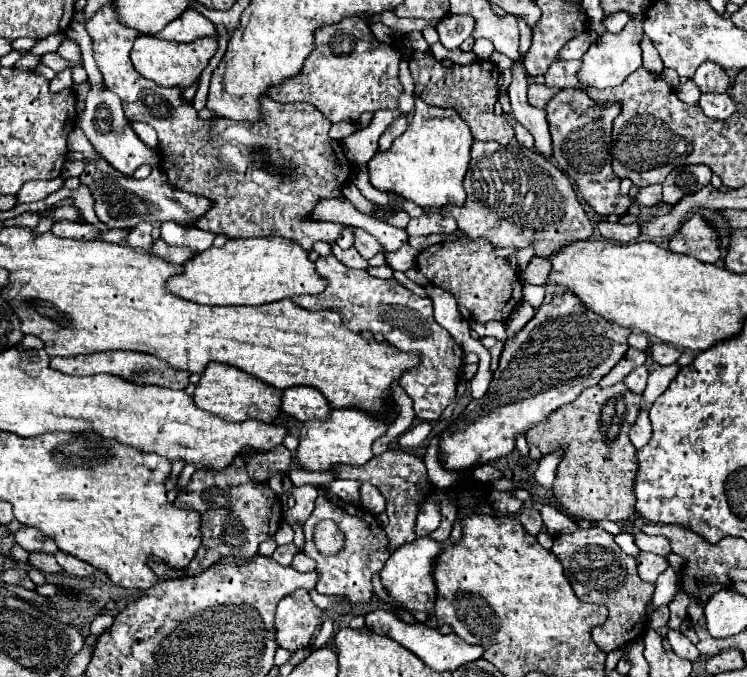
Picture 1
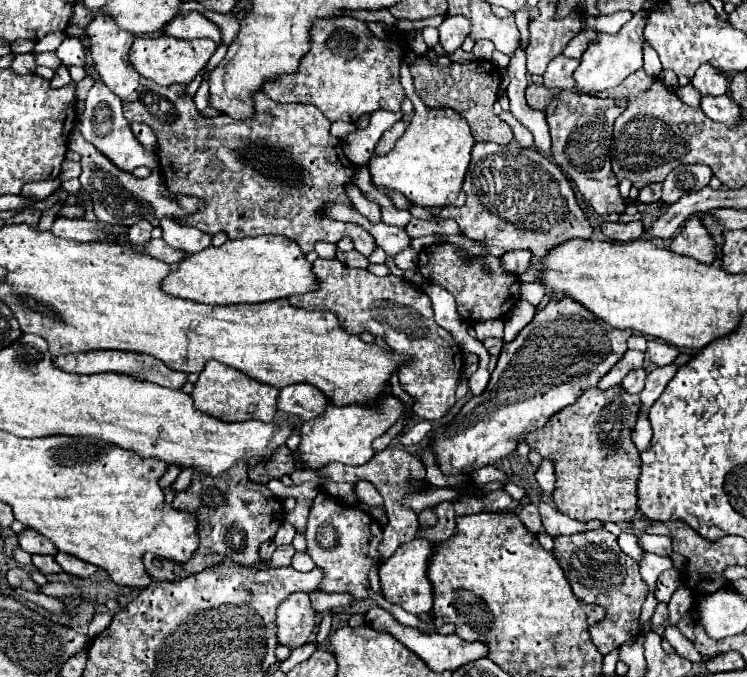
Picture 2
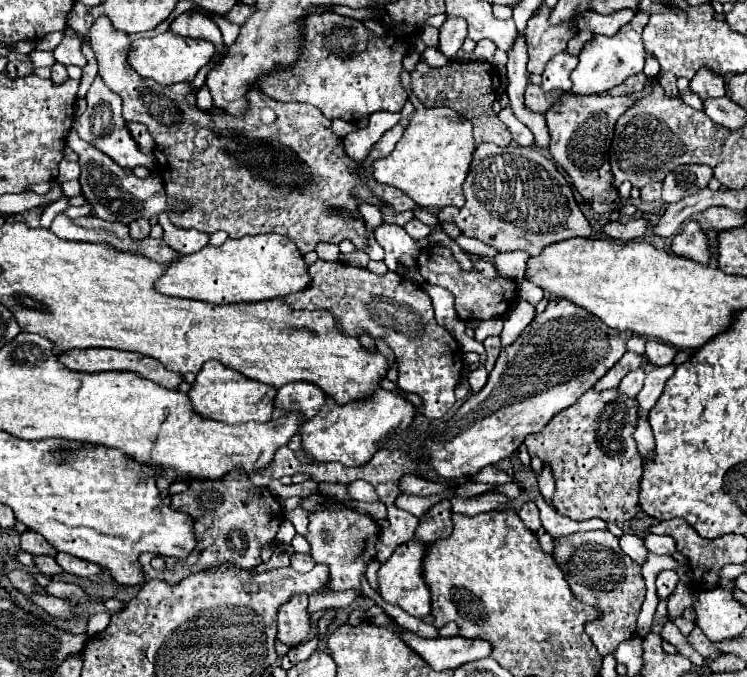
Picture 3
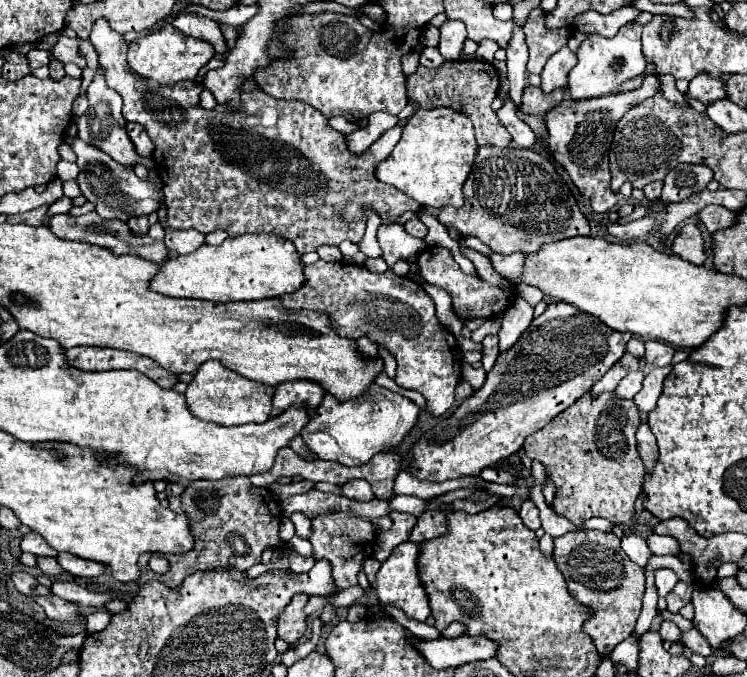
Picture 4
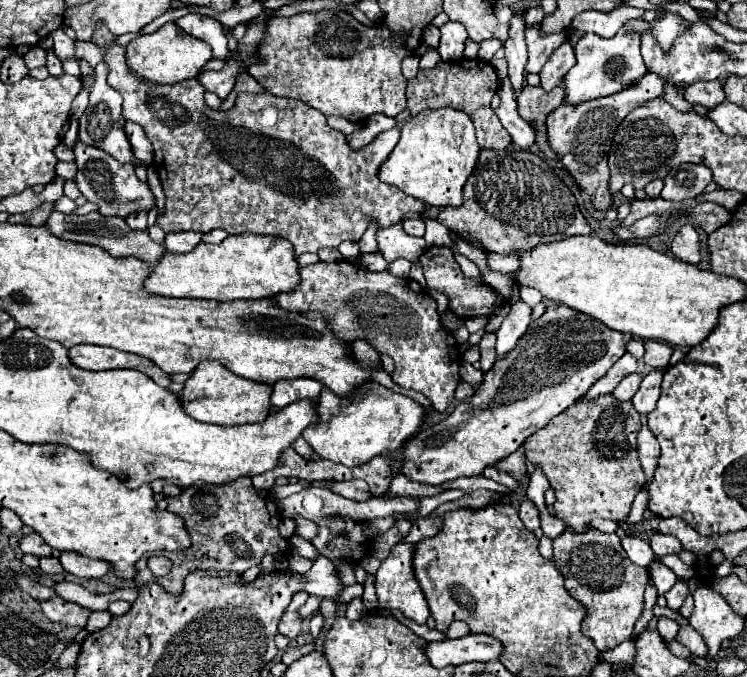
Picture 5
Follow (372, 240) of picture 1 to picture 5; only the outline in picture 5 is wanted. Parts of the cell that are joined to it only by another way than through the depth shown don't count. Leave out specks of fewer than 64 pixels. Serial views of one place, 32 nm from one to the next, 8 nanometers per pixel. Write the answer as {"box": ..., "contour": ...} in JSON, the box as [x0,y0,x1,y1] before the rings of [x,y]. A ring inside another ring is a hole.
{"box":[92,24,426,256],"contour":[[[98,24],[92,42],[104,50],[102,62],[108,66],[108,86],[122,94],[124,118],[140,124],[154,146],[154,166],[166,194],[166,210],[158,216],[158,226],[164,232],[210,232],[222,228],[228,234],[270,234],[290,240],[294,252],[300,256],[302,252],[318,252],[320,248],[338,248],[344,240],[358,242],[372,218],[384,228],[398,224],[406,212],[422,214],[426,210],[424,202],[378,180],[380,164],[398,144],[398,126],[382,132],[366,148],[354,152],[344,134],[328,128],[320,110],[300,100],[276,98],[268,92],[242,92],[234,108],[226,112],[210,110],[204,104],[204,86],[196,78],[160,86],[136,76],[126,66],[126,48],[118,46],[116,38],[104,24]]]}

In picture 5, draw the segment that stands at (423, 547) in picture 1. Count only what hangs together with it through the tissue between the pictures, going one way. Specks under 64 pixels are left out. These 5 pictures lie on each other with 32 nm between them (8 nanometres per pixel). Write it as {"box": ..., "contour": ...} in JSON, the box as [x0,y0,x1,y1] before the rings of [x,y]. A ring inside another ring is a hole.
{"box":[374,542,430,624],"contour":[[[400,542],[392,548],[390,556],[382,562],[380,570],[376,572],[376,580],[374,580],[374,586],[376,586],[376,594],[378,594],[378,604],[380,608],[390,608],[390,610],[400,610],[406,618],[418,622],[418,624],[426,624],[428,616],[430,616],[430,608],[428,608],[428,602],[424,598],[424,592],[414,576],[414,544],[406,544],[406,542]]]}

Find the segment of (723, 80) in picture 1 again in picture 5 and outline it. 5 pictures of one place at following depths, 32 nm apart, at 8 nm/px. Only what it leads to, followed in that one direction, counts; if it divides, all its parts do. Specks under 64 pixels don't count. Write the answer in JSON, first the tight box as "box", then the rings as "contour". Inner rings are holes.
{"box":[684,80,724,108],"contour":[[[700,80],[696,84],[688,84],[684,98],[690,104],[702,104],[706,108],[712,108],[724,100],[724,90],[720,80]]]}

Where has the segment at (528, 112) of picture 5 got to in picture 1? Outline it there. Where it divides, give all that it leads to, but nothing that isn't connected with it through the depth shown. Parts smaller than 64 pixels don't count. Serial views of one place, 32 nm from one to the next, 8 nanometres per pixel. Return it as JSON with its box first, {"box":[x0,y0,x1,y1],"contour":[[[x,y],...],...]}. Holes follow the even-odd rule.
{"box":[528,84,558,108],"contour":[[[530,84],[528,88],[528,102],[534,108],[546,108],[546,104],[558,94],[558,88],[548,88],[548,86],[540,86],[540,84]]]}

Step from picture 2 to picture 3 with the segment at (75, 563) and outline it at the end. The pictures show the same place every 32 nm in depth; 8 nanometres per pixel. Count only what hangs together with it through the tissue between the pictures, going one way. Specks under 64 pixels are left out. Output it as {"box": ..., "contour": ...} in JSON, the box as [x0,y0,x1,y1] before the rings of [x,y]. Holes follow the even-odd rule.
{"box":[56,552,100,578],"contour":[[[58,552],[56,554],[56,562],[68,572],[68,574],[74,574],[74,576],[82,576],[82,578],[88,578],[88,576],[94,576],[100,572],[100,566],[92,564],[92,562],[86,562],[86,560],[80,560],[76,556],[70,556],[70,554],[64,554],[64,552]]]}

